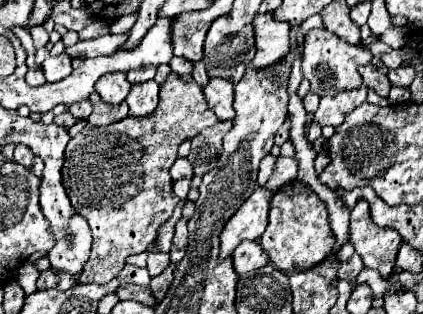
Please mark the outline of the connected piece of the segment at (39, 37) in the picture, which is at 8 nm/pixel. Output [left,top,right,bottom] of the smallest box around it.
[30,25,50,47]

